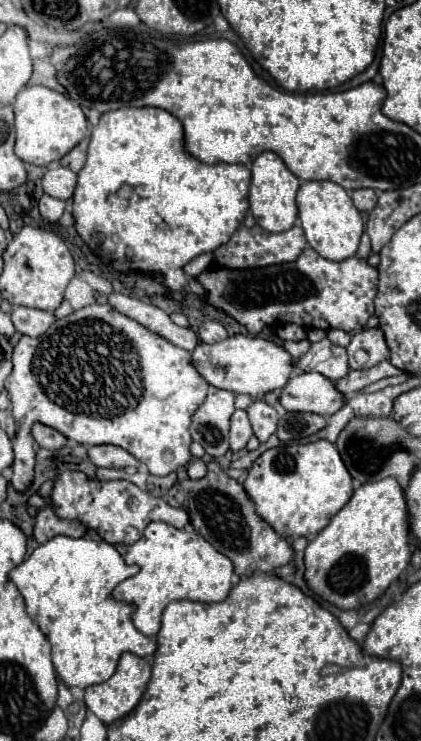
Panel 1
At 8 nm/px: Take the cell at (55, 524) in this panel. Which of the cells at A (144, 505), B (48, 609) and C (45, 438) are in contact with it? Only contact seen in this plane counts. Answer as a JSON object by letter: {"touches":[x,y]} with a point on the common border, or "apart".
{"A":{"touches":[68,519]},"B":{"touches":[63,535]},"C":"apart"}

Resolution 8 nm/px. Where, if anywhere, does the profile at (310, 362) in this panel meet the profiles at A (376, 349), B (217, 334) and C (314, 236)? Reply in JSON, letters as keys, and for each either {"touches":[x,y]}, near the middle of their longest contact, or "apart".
{"A":{"touches":[347,358]},"B":"apart","C":"apart"}

